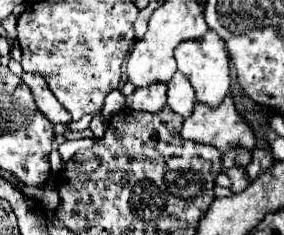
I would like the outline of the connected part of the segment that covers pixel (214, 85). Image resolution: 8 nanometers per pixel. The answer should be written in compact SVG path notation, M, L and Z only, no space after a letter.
M208 30L208 34L200 42L182 42L174 50L174 58L178 62L178 72L182 72L190 80L196 92L196 100L210 108L218 108L230 90L230 64L224 40L220 40L214 30Z

